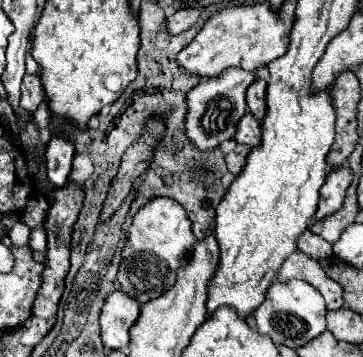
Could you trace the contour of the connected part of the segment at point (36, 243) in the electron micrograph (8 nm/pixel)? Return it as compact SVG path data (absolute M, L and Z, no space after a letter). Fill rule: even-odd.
M33 229L33 231L31 231L29 249L31 249L31 253L43 253L43 251L47 249L47 241L45 241L45 229Z

